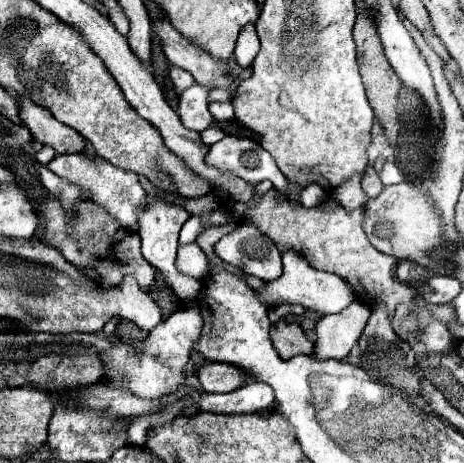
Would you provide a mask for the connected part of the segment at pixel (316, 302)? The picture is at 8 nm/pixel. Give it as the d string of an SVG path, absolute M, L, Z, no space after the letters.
M285 252L285 270L283 276L277 278L275 282L267 282L263 290L257 290L259 298L263 298L263 302L267 306L273 306L275 302L283 300L283 302L291 302L291 304L301 304L305 308L317 310L323 316L325 314L335 314L341 312L343 308L349 306L349 302L355 300L353 290L347 286L347 282L343 282L339 276L331 274L331 272L319 272L315 268L311 268L303 256L295 254L295 252Z

